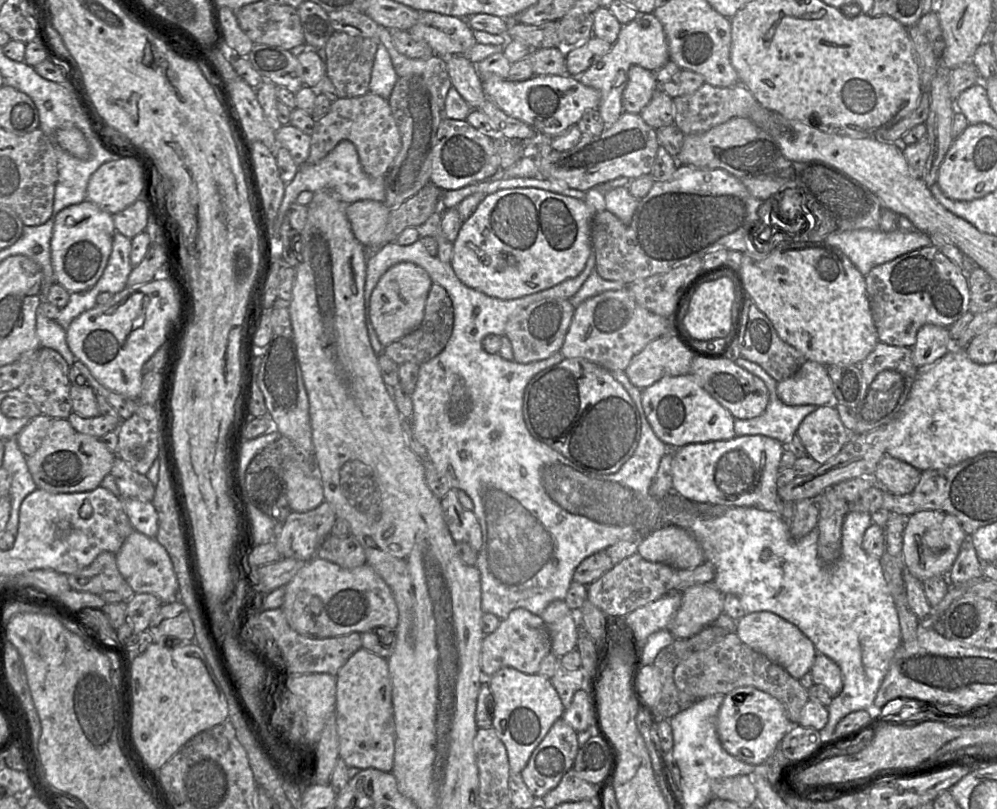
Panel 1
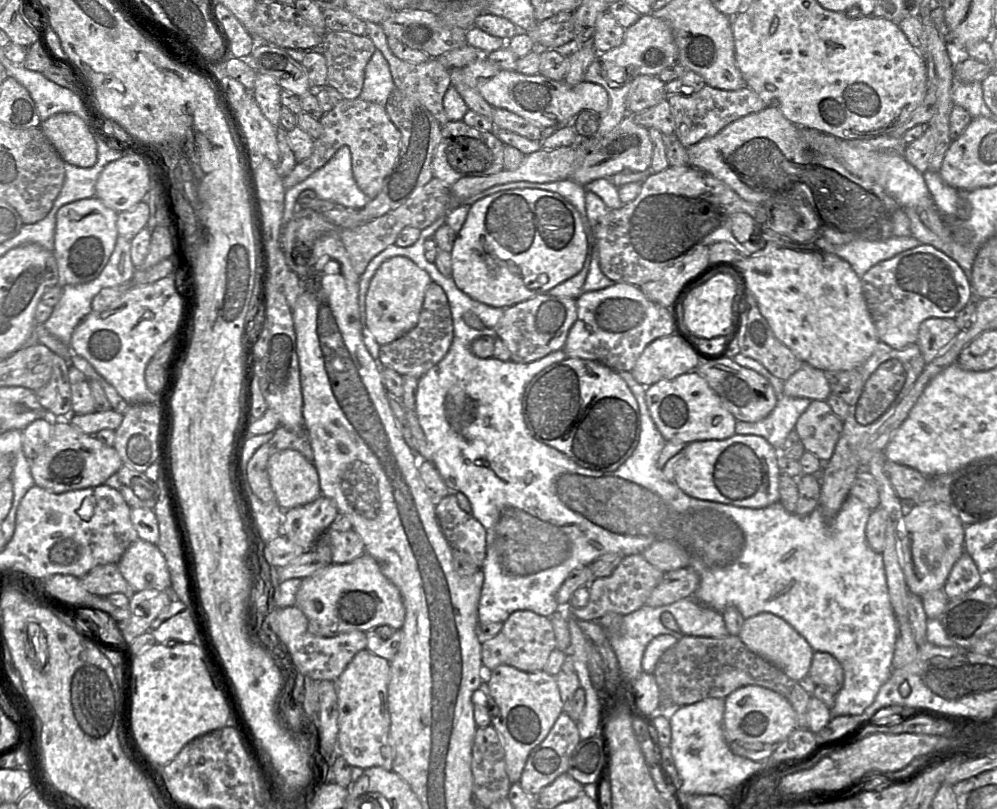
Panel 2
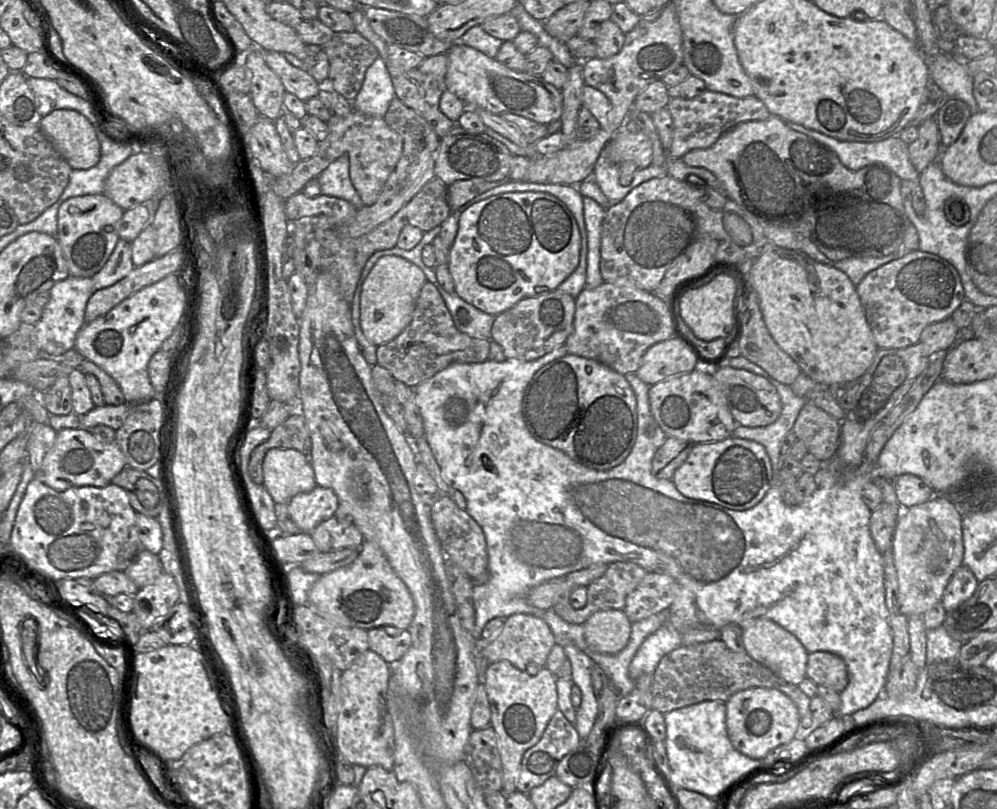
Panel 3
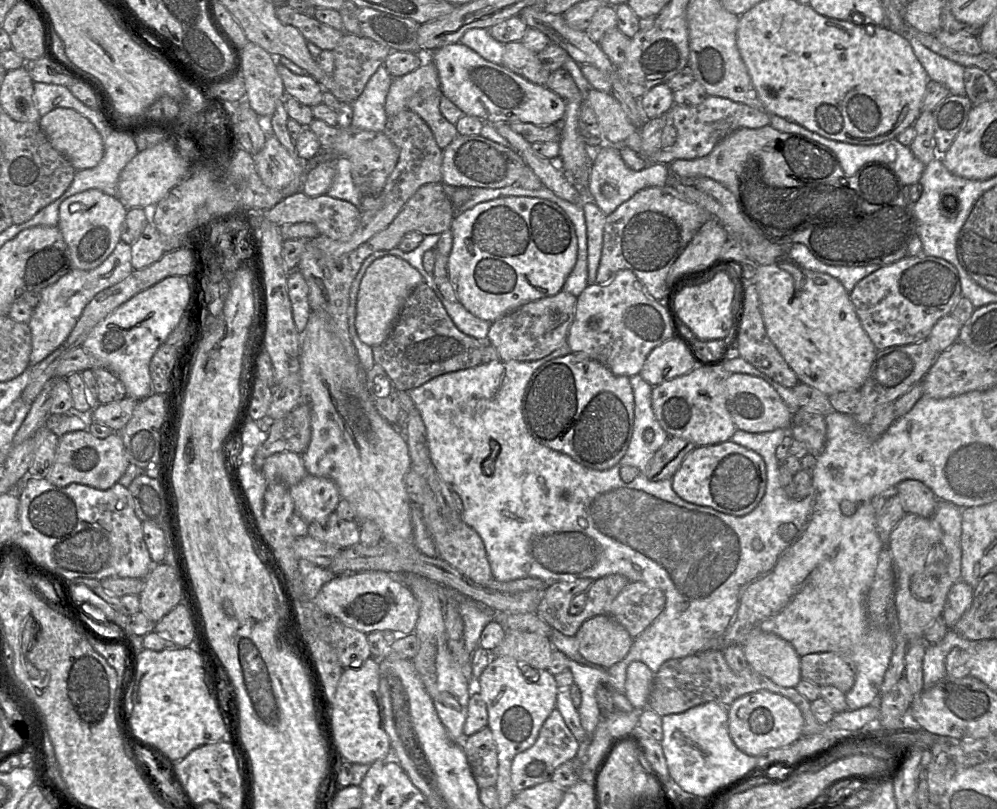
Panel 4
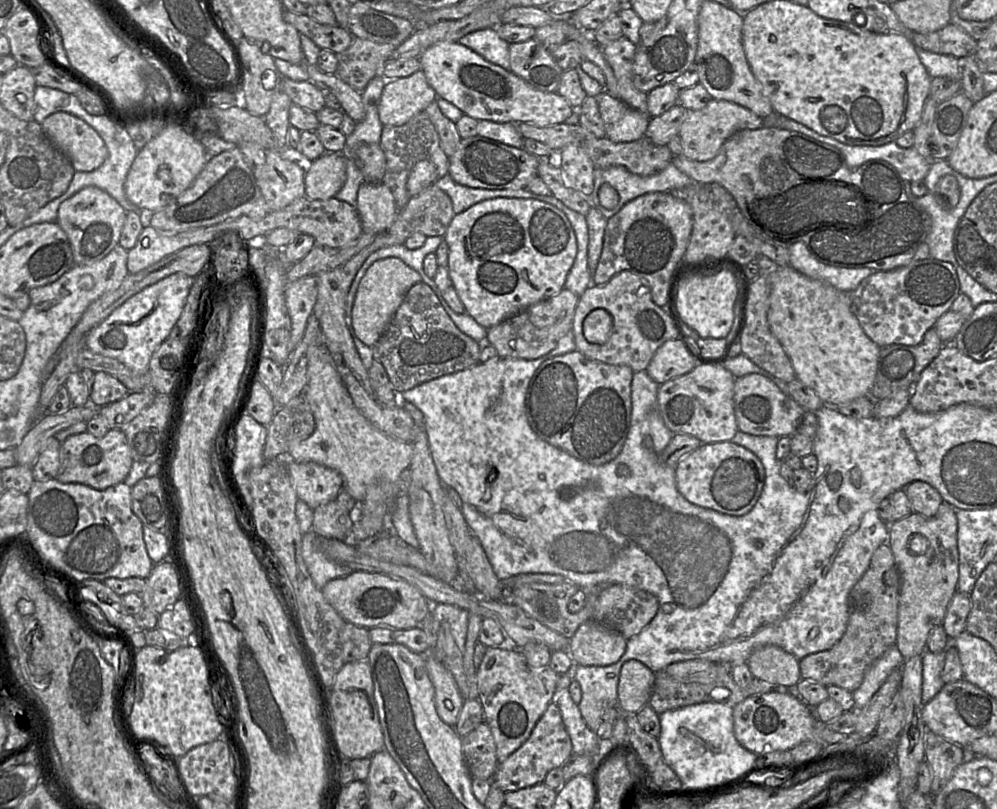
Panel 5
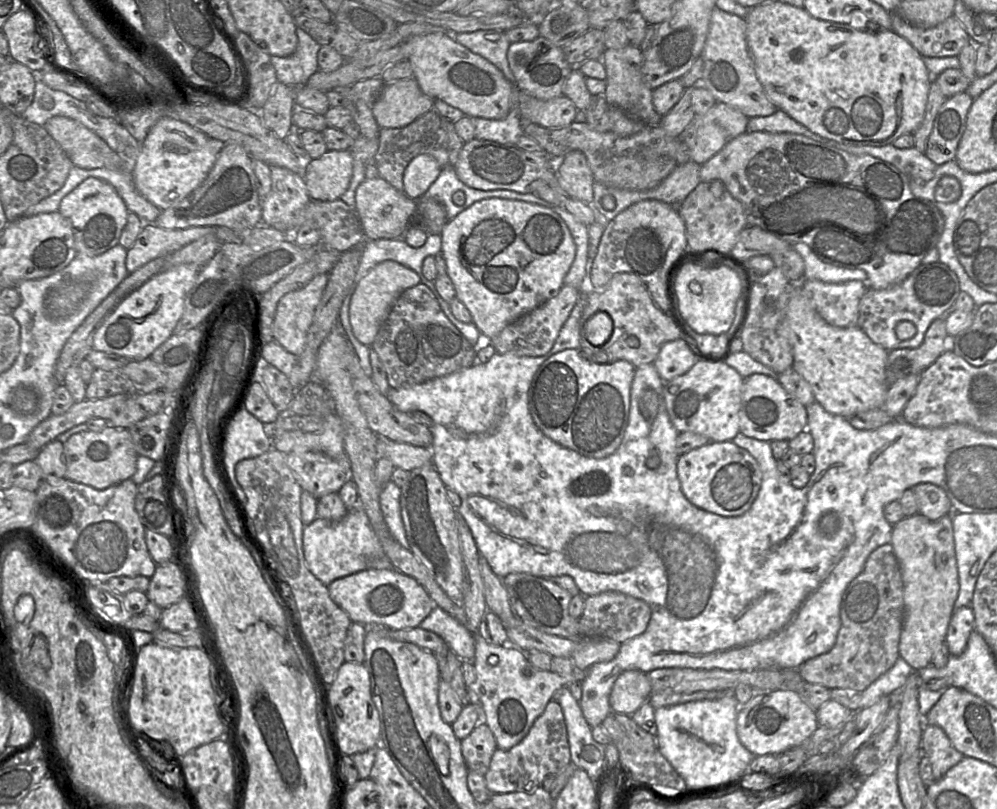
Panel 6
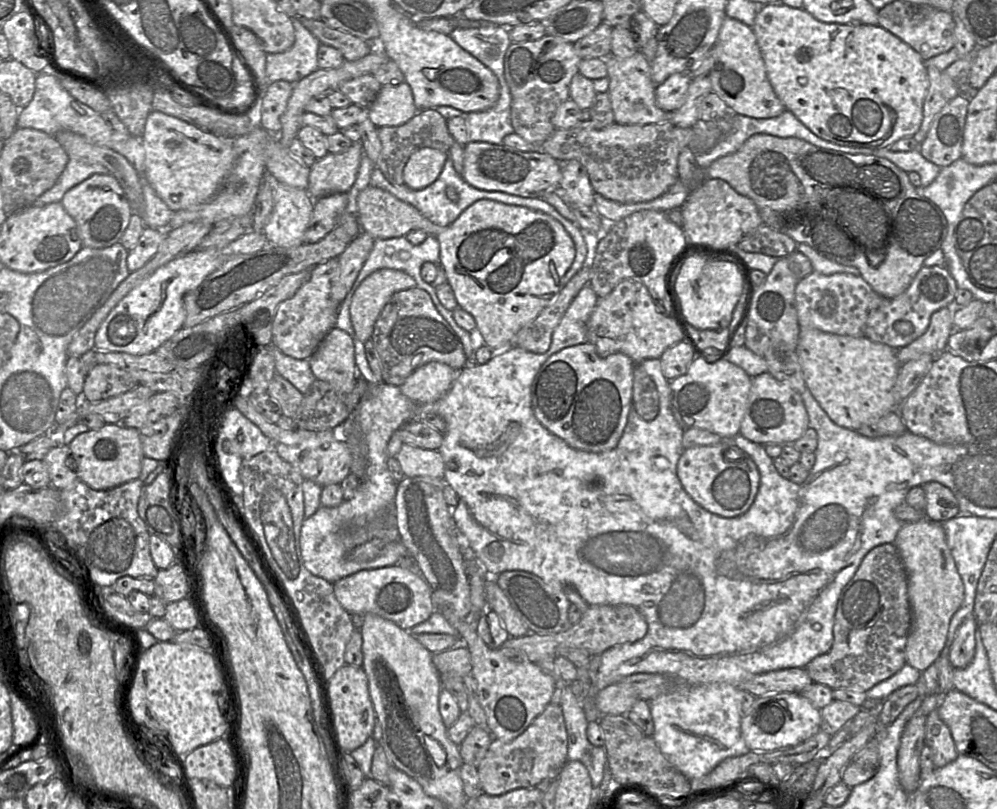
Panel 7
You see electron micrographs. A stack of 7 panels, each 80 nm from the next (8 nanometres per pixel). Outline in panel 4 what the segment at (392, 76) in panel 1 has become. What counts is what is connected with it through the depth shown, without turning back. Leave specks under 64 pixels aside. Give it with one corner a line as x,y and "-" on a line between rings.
381,65
367,82
363,92
353,101
350,127
383,132
387,122
385,101
392,82
386,67

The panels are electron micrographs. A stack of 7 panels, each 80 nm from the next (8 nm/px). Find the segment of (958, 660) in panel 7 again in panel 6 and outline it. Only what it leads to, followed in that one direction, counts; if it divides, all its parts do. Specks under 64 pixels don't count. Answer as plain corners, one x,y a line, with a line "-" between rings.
963,606
953,613
945,640
950,655
960,656
965,651
973,630
974,612
971,606

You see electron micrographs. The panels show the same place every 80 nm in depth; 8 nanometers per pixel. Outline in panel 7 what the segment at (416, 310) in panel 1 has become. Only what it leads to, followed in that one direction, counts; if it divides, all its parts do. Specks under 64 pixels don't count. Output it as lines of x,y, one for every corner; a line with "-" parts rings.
383,268
366,277
350,303
350,319
358,339
370,340
375,322
392,295
413,287
416,287
415,280
400,270

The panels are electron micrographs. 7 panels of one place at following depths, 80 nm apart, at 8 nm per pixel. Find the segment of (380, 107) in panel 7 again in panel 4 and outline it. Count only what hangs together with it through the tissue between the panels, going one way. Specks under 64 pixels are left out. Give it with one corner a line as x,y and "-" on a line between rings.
430,60
416,70
393,78
385,101
387,118
407,109
409,99
420,90
440,89
437,69

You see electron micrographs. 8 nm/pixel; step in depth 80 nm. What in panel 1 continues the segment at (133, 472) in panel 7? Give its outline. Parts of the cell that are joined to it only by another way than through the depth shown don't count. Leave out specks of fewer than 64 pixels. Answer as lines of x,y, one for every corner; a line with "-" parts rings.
54,418
41,446
34,454
28,456
26,461
37,487
50,493
78,493
98,488
104,477
110,474
115,458
116,454
110,451
99,438
76,431
68,419

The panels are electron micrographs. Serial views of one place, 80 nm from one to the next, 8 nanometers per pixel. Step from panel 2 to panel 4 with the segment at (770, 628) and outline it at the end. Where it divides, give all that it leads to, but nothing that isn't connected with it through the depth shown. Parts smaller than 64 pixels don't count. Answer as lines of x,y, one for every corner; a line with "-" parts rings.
752,631
743,643
749,666
782,687
796,687
801,680
800,656
783,638

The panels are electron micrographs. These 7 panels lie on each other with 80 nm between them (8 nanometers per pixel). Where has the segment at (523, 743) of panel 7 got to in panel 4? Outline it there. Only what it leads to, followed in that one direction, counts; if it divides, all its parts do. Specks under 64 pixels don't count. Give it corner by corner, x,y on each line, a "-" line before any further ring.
554,708
543,723
537,740
527,750
517,754
511,765
511,785
515,793
551,780
557,767
573,759
579,749
579,742
567,727
561,713

